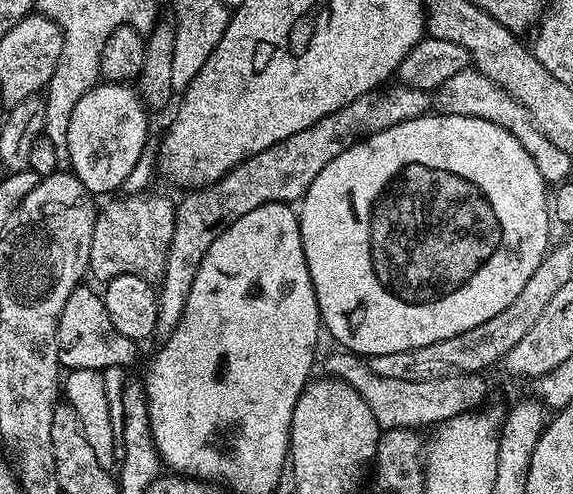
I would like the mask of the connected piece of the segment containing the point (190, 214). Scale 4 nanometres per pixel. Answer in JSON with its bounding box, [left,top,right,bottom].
[157,84,433,328]

